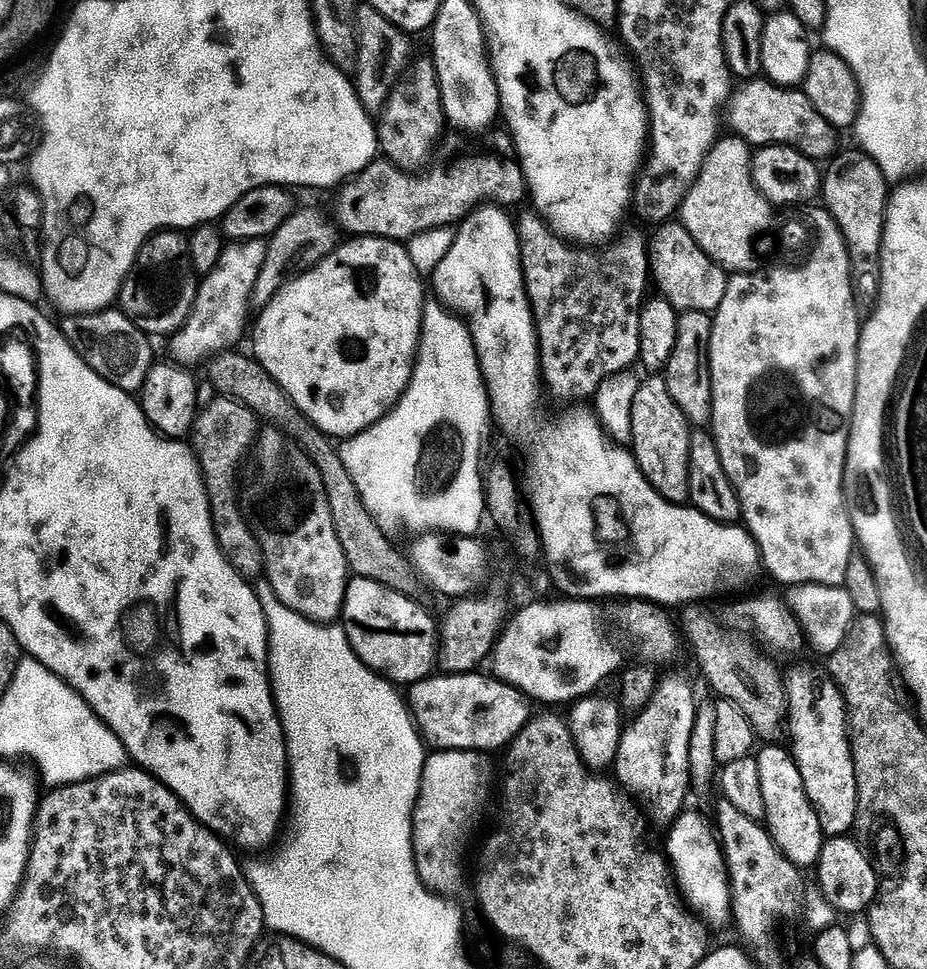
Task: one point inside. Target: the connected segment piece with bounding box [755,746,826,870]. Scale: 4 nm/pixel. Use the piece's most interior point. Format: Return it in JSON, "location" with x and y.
{"location":[791,819]}

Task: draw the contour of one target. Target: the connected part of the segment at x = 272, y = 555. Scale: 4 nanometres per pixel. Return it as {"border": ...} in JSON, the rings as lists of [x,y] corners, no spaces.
{"border":[[[268,426],[256,440],[244,476],[244,489],[238,492],[238,507],[252,531],[252,537],[258,542],[264,559],[263,575],[270,586],[274,586],[274,594],[286,607],[302,614],[307,620],[315,620],[317,624],[339,621],[350,573],[346,554],[342,554],[342,542],[338,542],[334,514],[330,514],[330,498],[326,498],[326,486],[318,466],[314,466],[307,452],[287,432]]]}

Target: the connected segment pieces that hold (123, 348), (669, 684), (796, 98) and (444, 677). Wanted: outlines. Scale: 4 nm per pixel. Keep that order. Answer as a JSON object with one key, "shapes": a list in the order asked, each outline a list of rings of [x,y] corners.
{"shapes":[[[[108,308],[95,313],[69,313],[61,315],[56,325],[61,334],[72,345],[76,353],[87,362],[92,369],[102,378],[106,378],[114,386],[118,386],[129,394],[139,393],[145,384],[147,374],[154,365],[154,350],[147,333],[141,332],[140,328],[127,315],[118,308]]],[[[672,676],[668,681],[661,683],[636,720],[623,729],[623,736],[617,748],[614,763],[615,779],[625,789],[633,793],[641,792],[644,796],[653,796],[656,800],[664,800],[667,796],[684,796],[688,792],[688,784],[693,783],[690,766],[690,738],[694,730],[697,701],[692,700],[692,688],[684,676]]],[[[767,78],[749,79],[733,91],[726,105],[727,111],[729,129],[753,149],[772,145],[792,147],[815,162],[824,162],[837,155],[837,129],[818,114],[808,95],[799,87],[781,86]]],[[[479,671],[433,674],[407,689],[406,698],[417,727],[433,749],[499,753],[532,719],[534,704],[523,692],[504,681],[480,675]]]]}

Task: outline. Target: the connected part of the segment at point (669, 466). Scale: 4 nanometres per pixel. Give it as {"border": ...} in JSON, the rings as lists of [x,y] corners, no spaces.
{"border":[[[660,374],[645,378],[639,383],[632,402],[632,452],[660,496],[672,503],[685,503],[689,490],[689,438],[692,426],[670,394],[667,379]]]}

